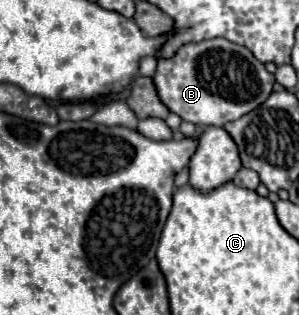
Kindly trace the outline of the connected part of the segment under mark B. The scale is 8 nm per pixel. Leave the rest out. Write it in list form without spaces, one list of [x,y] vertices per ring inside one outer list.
[[[225,38],[183,44],[171,58],[157,58],[153,84],[169,112],[195,126],[223,126],[261,106],[275,84],[275,76],[255,56]]]

